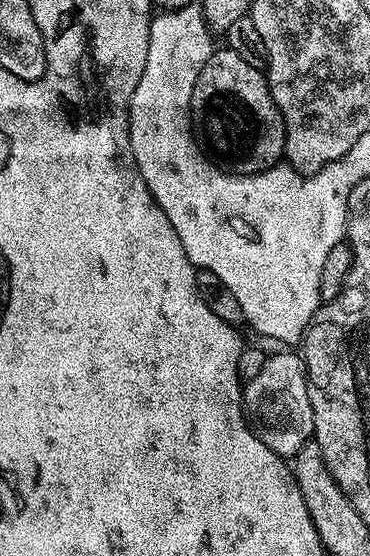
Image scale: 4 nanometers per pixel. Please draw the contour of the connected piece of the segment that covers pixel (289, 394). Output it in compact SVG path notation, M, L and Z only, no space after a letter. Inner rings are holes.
M284 351L265 356L262 371L254 375L244 386L244 416L249 425L270 447L270 451L279 457L291 459L295 457L300 446L313 440L314 411L312 410L312 389L308 383L308 370L304 368L304 359L299 352Z

